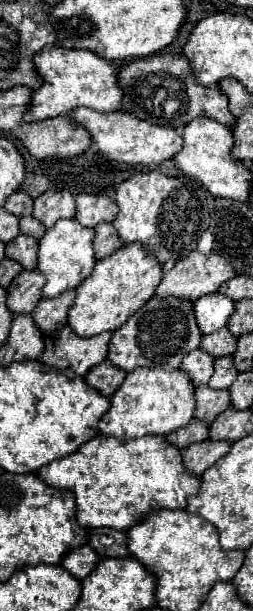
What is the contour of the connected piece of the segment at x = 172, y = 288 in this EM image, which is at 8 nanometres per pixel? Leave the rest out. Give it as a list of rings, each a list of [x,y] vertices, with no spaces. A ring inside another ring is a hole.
[[[191,252],[189,256],[177,260],[175,266],[163,276],[155,296],[195,300],[217,292],[219,286],[233,276],[235,270],[219,254],[205,256],[201,252]]]

